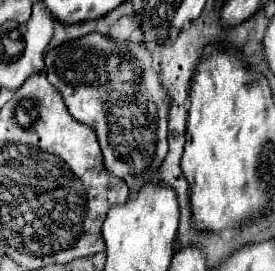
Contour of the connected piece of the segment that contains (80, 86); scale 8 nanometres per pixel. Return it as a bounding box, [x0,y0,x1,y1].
[46,32,168,192]

